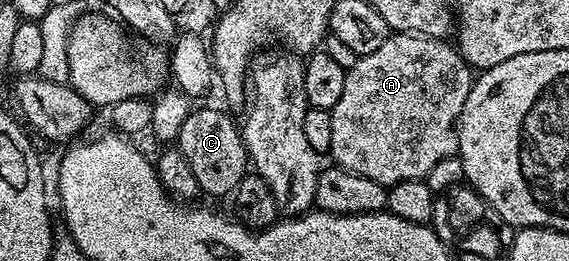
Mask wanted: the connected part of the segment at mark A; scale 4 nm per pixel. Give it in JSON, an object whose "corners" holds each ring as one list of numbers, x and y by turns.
{"corners":[[399,32,389,33,387,40,382,44,382,48,374,48,374,52,361,54,356,59,354,68,350,68,346,76,346,84,342,88,342,97,338,99,338,104,334,104,332,109,332,123,334,124,332,139,330,140,330,158,335,165,344,170,354,172,358,176,366,176,378,184,390,187,399,182,414,180,415,178,427,179,430,168,438,164,438,160,446,160,453,157,460,148,460,135,458,133,458,123,460,113,466,104,466,96,470,96,470,88,474,81,473,67,465,62,459,49,455,45,439,38,429,38,419,34,402,34]]}

